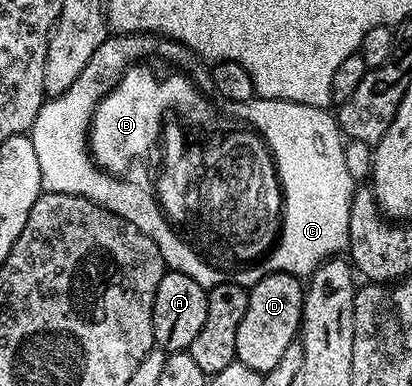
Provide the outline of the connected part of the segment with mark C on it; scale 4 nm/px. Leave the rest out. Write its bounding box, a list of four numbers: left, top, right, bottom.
[232,99,356,289]

